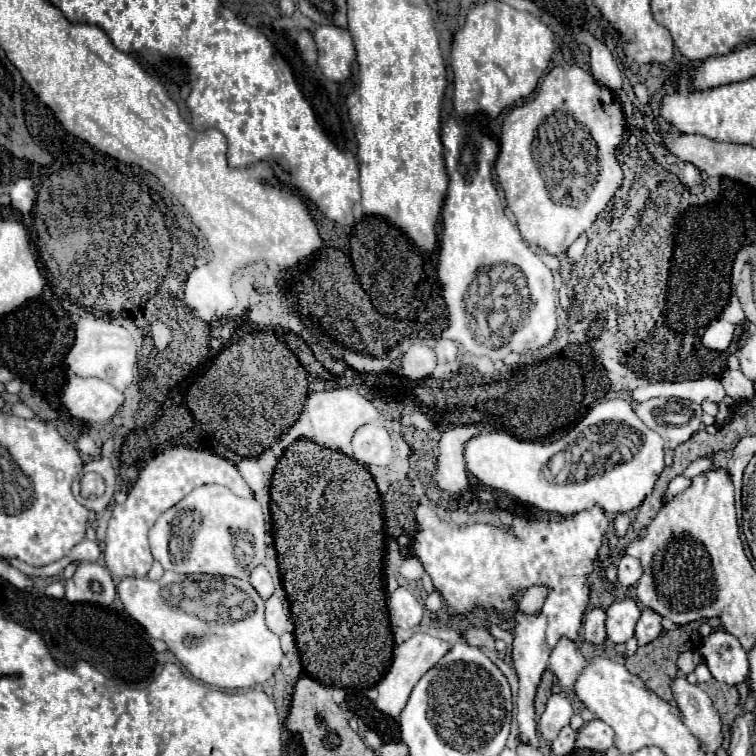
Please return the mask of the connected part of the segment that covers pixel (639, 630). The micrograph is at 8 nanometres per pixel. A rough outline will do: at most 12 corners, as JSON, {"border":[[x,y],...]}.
{"border":[[642,609],[634,637],[638,645],[652,643],[662,631],[662,617]]}

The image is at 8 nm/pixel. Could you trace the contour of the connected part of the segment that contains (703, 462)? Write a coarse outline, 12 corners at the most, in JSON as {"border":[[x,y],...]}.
{"border":[[700,457],[688,465],[686,477],[718,469],[714,457]]}

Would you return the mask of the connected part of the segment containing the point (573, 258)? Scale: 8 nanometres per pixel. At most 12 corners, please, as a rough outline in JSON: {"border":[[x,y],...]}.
{"border":[[580,235],[566,251],[568,267],[574,269],[584,257],[586,235]]}

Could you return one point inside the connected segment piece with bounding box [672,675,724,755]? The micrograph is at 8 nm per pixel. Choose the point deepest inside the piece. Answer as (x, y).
(699, 714)

